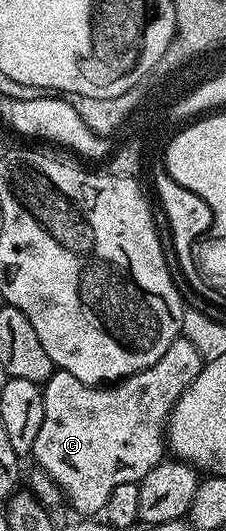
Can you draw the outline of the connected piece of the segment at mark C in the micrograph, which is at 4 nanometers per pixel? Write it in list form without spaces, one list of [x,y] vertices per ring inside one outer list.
[[[179,336],[174,343],[170,343],[166,355],[162,355],[158,363],[107,387],[87,385],[61,369],[56,369],[43,382],[42,427],[38,431],[38,439],[34,439],[31,456],[36,457],[35,464],[60,488],[63,500],[69,501],[80,512],[77,514],[99,514],[106,499],[110,499],[110,491],[114,491],[118,483],[139,483],[152,468],[165,460],[166,430],[172,404],[196,378],[202,366],[204,361],[198,355],[194,343]]]

